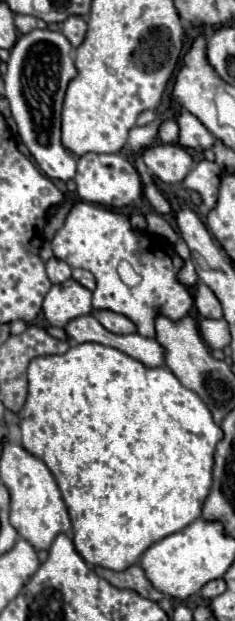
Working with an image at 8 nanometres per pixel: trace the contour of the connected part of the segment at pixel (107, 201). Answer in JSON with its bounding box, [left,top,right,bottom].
[76,154,142,208]

